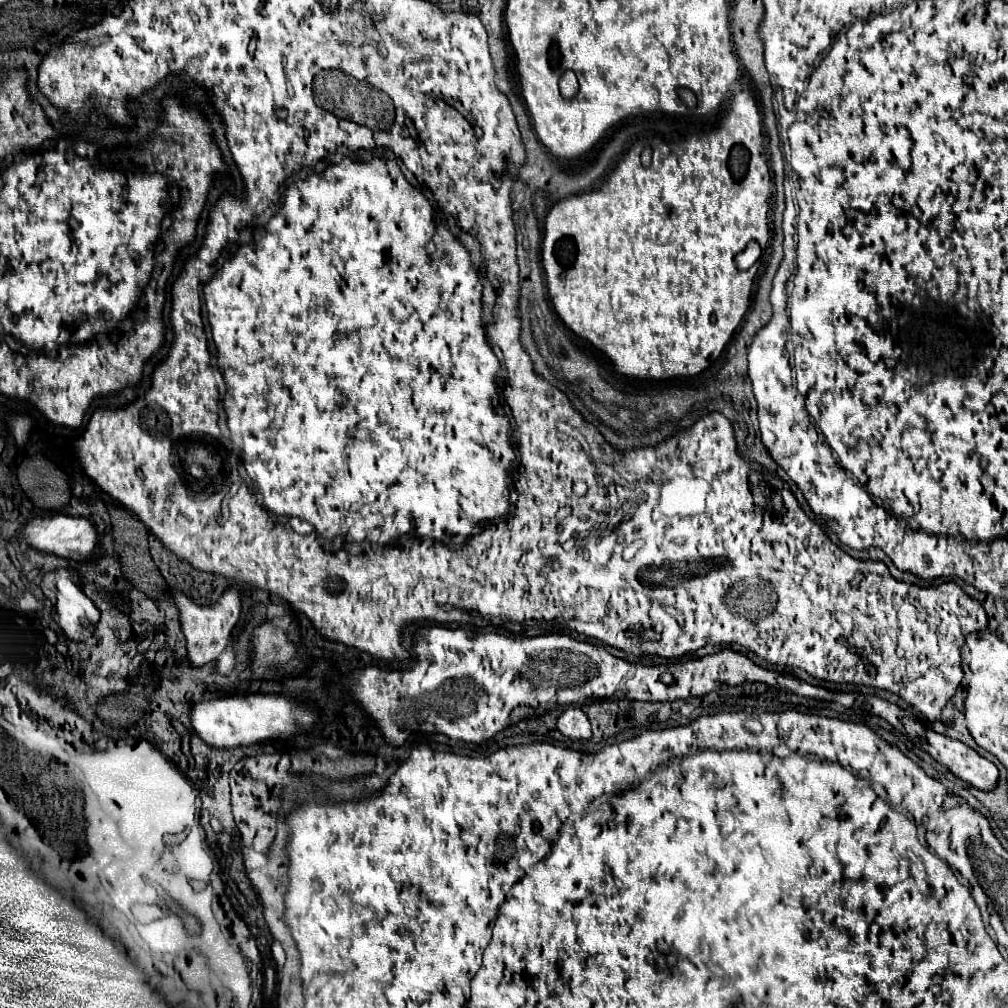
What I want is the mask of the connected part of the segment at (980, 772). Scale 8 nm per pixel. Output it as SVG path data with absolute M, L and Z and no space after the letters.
M927 729L923 749L953 775L961 777L965 783L981 791L993 791L999 781L999 769L981 757L975 749L961 741L949 739L933 729Z

